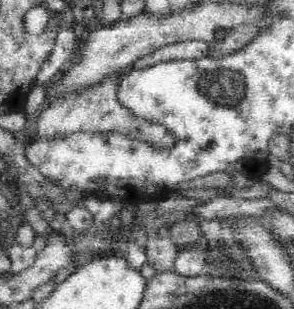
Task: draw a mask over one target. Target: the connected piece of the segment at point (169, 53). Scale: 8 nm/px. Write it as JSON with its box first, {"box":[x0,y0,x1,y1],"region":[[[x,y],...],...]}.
{"box":[133,41,209,69],"region":[[[205,41],[174,43],[174,45],[168,45],[159,49],[159,51],[154,51],[154,53],[142,57],[142,59],[138,59],[133,63],[133,69],[148,67],[166,61],[201,59],[203,56],[207,56],[209,45]]]}

